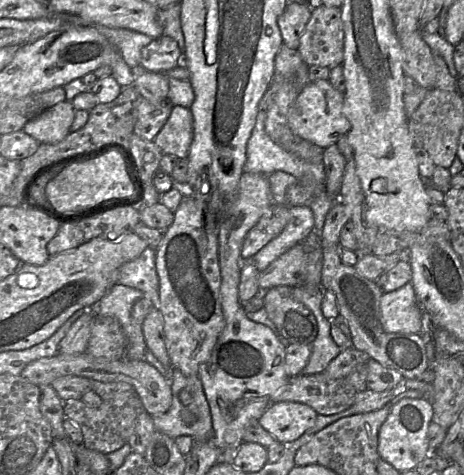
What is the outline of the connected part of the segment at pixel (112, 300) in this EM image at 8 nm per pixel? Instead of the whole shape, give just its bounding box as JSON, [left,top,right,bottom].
[91,285,144,335]

